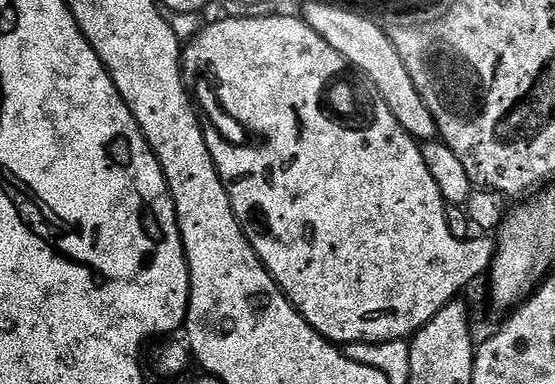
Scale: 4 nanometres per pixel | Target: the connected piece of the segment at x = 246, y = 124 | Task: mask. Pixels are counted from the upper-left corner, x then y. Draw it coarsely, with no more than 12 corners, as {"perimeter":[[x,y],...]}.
{"perimeter":[[300,17],[181,76],[257,259],[328,342],[400,342],[493,265]]}

